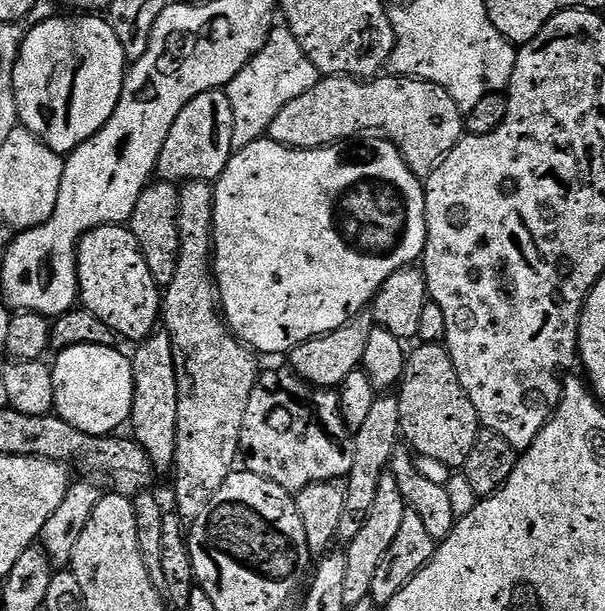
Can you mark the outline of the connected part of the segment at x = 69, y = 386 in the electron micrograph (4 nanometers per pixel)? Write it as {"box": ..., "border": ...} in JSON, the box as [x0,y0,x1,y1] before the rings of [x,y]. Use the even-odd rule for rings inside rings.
{"box":[51,346,134,438],"border":[[[74,346],[58,351],[51,366],[54,413],[95,438],[111,436],[131,416],[134,400],[132,359],[115,346]]]}

